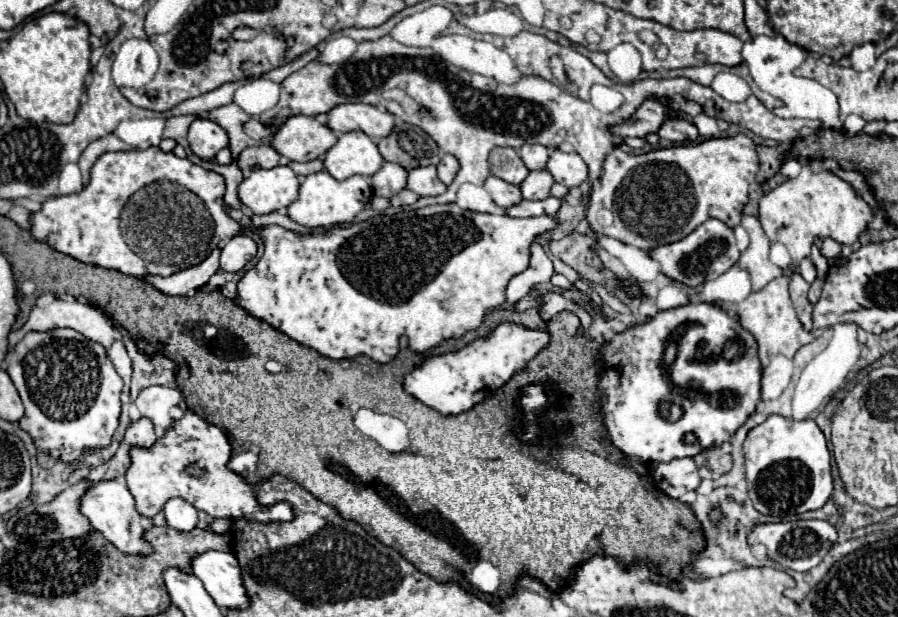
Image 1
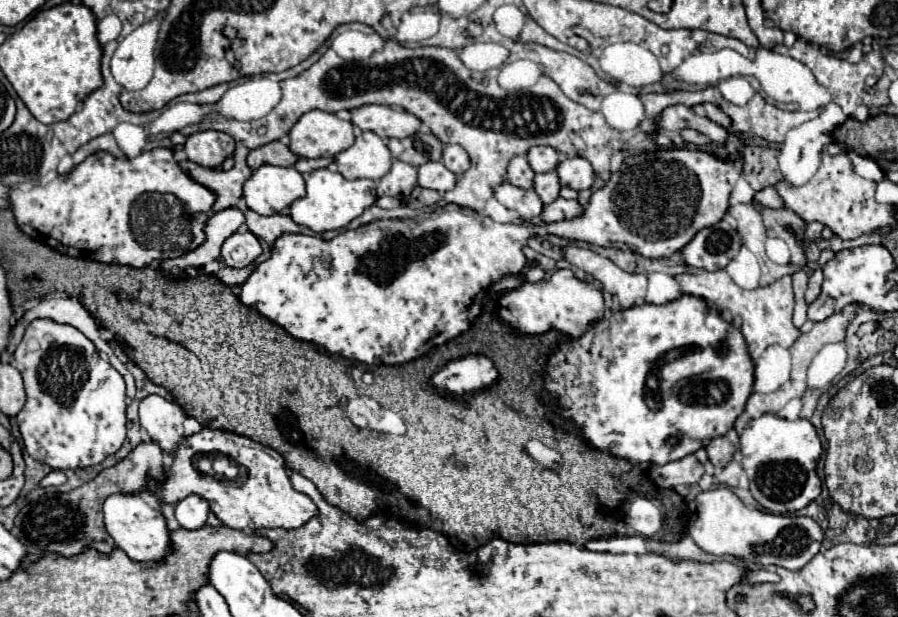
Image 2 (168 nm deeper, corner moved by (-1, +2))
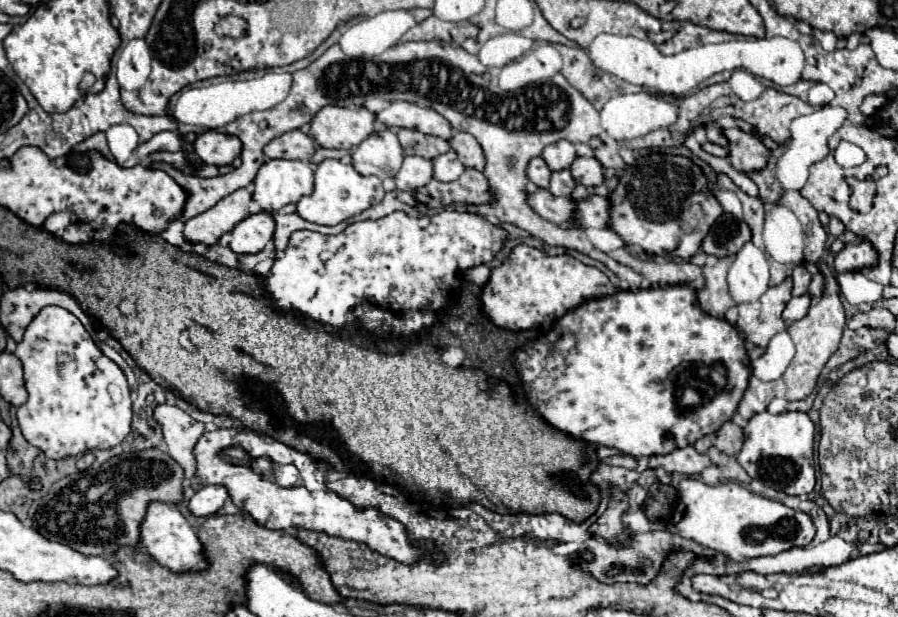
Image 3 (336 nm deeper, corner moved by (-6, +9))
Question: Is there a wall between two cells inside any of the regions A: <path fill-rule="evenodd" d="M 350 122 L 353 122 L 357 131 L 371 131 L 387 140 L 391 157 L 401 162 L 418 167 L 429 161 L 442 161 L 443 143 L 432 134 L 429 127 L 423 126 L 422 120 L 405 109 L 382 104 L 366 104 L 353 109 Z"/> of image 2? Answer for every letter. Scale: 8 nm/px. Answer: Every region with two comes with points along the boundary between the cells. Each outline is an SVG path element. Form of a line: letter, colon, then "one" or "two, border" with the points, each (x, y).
A: two, border (423, 126), (413, 135), (402, 138), (390, 137), (387, 140)

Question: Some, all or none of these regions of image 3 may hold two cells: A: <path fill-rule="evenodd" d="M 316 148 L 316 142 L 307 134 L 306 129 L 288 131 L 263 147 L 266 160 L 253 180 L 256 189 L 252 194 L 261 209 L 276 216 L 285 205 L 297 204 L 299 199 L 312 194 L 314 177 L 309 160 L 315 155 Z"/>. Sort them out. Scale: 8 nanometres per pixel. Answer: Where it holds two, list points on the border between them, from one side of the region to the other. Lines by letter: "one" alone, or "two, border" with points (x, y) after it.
A: two, border (266, 159), (285, 158), (308, 162)

